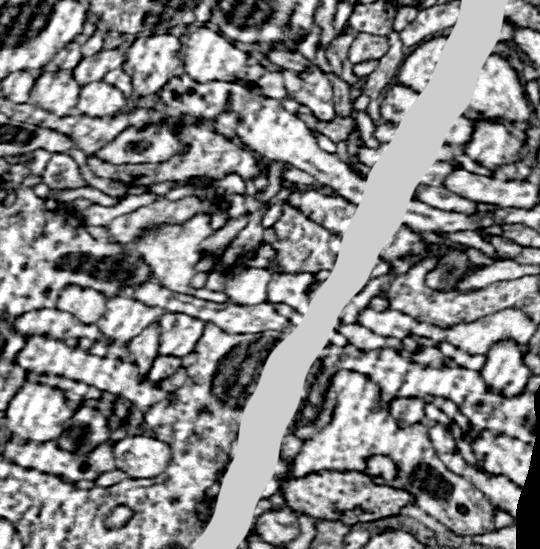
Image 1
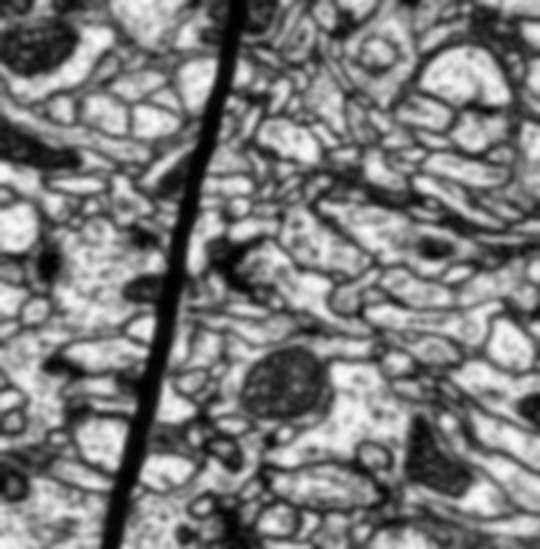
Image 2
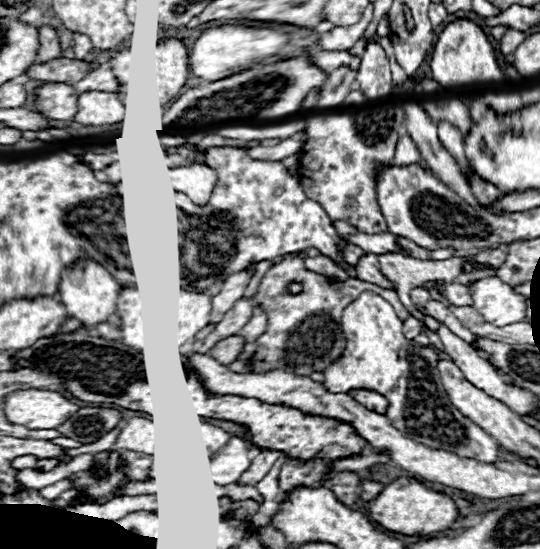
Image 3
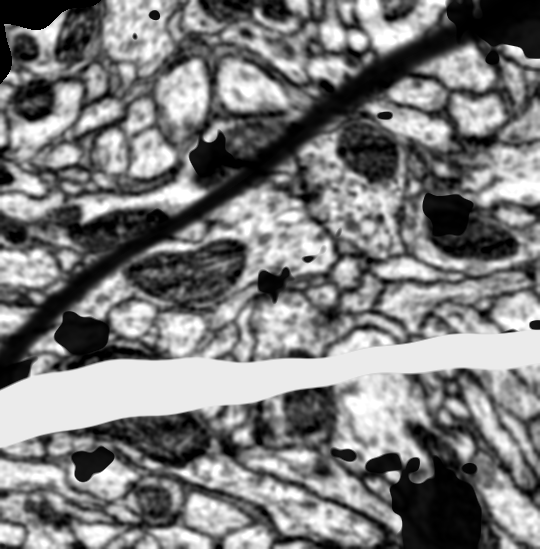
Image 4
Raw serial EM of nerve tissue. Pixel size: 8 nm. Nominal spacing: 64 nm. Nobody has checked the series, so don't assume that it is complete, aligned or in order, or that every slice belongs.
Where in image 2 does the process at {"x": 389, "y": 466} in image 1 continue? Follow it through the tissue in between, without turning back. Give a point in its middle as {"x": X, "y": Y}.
{"x": 370, "y": 456}

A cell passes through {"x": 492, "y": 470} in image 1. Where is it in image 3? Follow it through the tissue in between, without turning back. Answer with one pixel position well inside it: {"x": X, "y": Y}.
{"x": 479, "y": 371}

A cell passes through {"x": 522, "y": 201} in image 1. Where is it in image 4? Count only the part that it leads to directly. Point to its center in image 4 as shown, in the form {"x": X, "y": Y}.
{"x": 431, "y": 133}

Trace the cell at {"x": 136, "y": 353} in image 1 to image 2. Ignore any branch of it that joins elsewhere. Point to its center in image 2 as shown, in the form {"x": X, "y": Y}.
{"x": 178, "y": 352}

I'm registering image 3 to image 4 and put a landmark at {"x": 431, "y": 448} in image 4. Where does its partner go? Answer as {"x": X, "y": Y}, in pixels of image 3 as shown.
{"x": 406, "y": 357}

